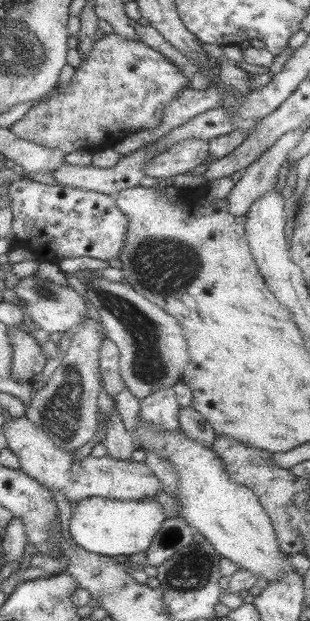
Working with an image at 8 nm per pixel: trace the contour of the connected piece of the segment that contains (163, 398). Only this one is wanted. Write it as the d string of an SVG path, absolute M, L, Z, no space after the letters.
M164 388L141 399L140 417L149 423L154 423L157 429L175 431L180 429L177 396L173 388Z

